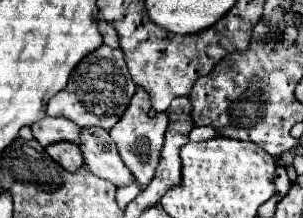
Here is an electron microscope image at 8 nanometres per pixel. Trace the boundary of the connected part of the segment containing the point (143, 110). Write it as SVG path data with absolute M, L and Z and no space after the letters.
M136 90L134 98L130 100L130 106L122 114L122 118L116 122L116 126L110 130L110 136L116 142L122 162L128 166L128 170L132 172L132 176L136 178L136 182L142 188L146 188L150 184L150 180L154 178L156 166L160 162L160 150L164 144L166 126L168 126L168 116L166 114L152 114L148 94L144 94L144 90Z

